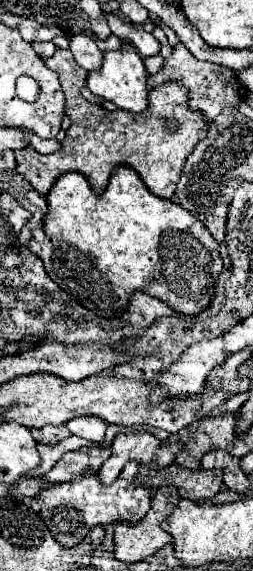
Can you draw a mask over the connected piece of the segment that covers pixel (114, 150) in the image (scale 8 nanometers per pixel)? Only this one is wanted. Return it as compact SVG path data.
M56 50L56 54L46 60L46 66L52 68L60 78L62 90L66 94L66 112L72 126L66 132L66 138L62 140L62 148L58 152L34 154L32 146L16 150L16 170L40 194L46 194L64 172L82 172L100 194L108 184L110 172L116 166L126 164L140 172L140 178L156 196L170 198L177 188L188 154L208 132L204 114L188 110L188 92L184 90L184 86L180 86L180 82L164 82L152 88L148 94L150 104L144 112L108 112L102 106L90 104L82 98L80 88L86 84L88 72L76 64L70 50Z

